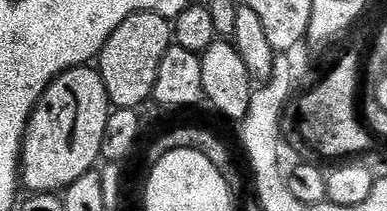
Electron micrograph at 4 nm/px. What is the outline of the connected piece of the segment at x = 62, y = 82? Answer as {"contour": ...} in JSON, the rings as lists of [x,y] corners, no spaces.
{"contour":[[[79,65],[56,77],[44,91],[43,97],[35,104],[31,122],[27,125],[27,135],[23,139],[21,158],[21,185],[32,194],[54,193],[67,189],[81,175],[92,172],[101,161],[102,140],[105,139],[106,124],[109,123],[113,106],[105,91],[98,68]]]}

